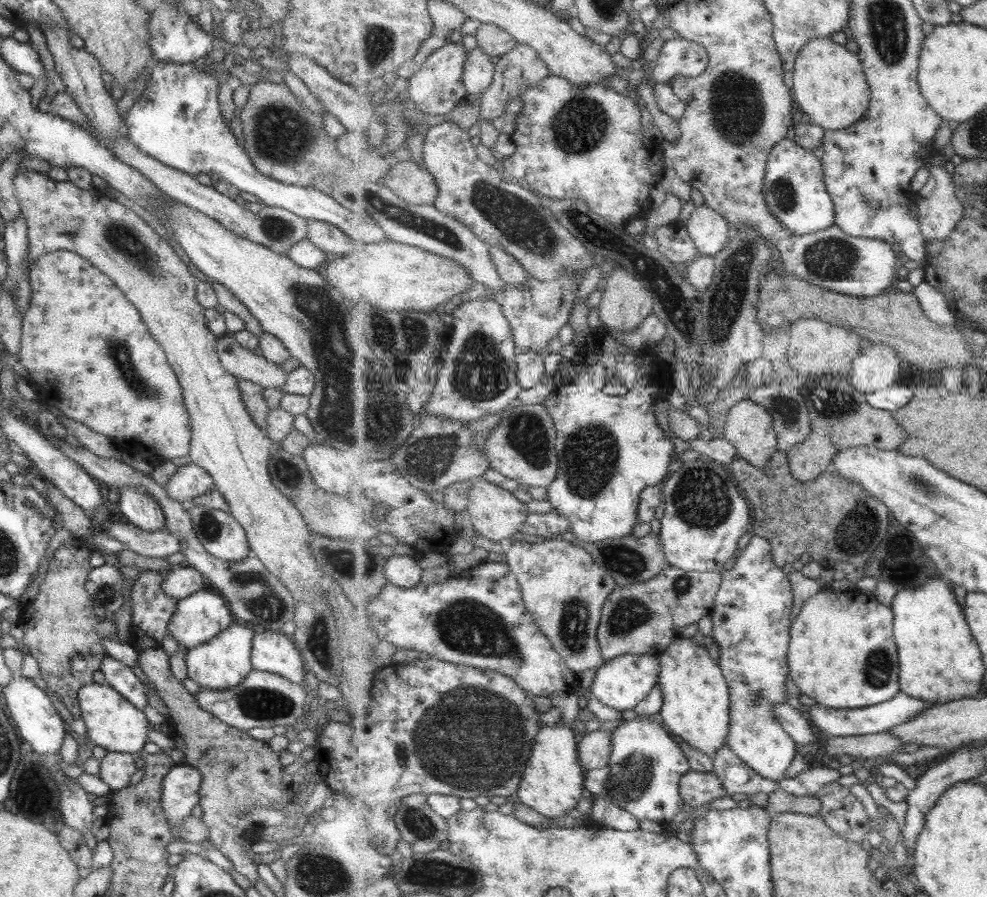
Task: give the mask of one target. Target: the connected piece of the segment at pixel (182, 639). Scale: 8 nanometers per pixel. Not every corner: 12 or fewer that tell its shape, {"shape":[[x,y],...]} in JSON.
{"shape":[[205,587],[177,601],[167,634],[195,648],[233,620]]}

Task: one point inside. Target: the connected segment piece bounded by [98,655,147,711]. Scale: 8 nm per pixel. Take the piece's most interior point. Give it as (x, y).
(118, 676)

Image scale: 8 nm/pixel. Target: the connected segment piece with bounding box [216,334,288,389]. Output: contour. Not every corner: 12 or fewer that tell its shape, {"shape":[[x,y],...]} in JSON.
{"shape":[[216,339],[221,366],[236,379],[281,388],[288,372],[241,348]]}

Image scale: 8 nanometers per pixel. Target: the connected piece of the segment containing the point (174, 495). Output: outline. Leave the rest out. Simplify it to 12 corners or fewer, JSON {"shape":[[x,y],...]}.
{"shape":[[179,467],[162,487],[169,500],[189,505],[215,490],[207,472]]}

